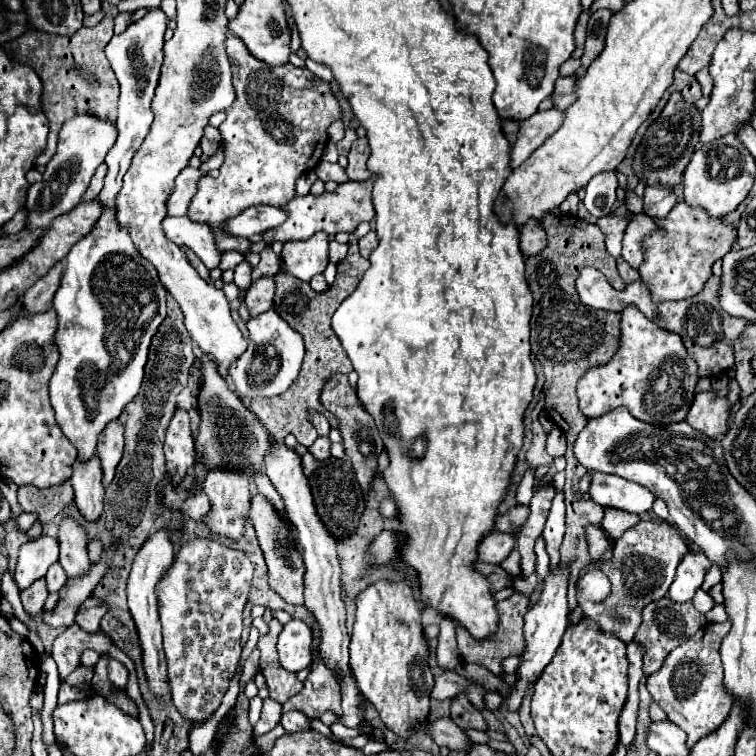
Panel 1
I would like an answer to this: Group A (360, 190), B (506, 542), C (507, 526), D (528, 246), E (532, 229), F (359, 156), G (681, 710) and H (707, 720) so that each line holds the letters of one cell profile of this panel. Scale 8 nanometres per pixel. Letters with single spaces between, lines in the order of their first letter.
A
B
C
D E
F
G H

